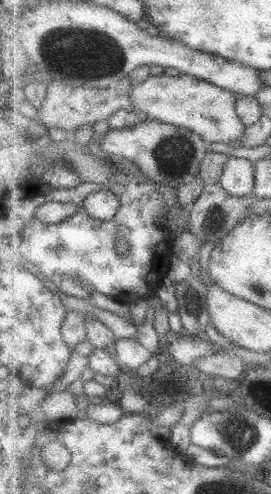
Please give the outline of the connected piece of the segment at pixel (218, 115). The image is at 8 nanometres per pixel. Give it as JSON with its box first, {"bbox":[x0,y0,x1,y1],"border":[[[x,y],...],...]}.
{"bbox":[132,72,248,144],"border":[[[185,72],[178,77],[166,73],[150,75],[142,83],[133,84],[132,99],[134,105],[150,117],[190,128],[213,144],[242,140],[248,129],[237,110],[239,98],[236,92]]]}

